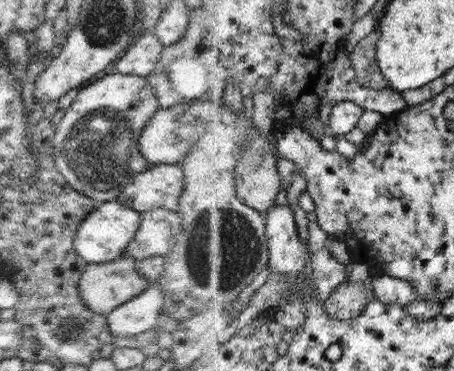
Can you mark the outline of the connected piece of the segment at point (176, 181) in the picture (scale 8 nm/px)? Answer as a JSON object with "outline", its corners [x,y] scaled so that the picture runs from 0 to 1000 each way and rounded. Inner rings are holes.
{"outline":[[[394,439],[324,447],[269,512],[260,542],[308,577],[346,558],[392,571],[405,485]]]}

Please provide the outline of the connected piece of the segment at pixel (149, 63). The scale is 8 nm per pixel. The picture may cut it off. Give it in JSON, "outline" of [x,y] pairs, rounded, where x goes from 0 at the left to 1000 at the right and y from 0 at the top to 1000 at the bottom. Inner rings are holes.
{"outline":[[[317,86],[256,164],[256,189],[269,199],[324,205],[339,189],[359,137],[359,119],[337,86]]]}

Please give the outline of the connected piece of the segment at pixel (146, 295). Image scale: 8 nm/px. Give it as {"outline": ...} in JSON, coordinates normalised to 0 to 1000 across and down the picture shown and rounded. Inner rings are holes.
{"outline":[[[352,763],[328,765],[304,798],[236,849],[240,892],[251,908],[275,908],[344,881],[357,854],[359,814]]]}

